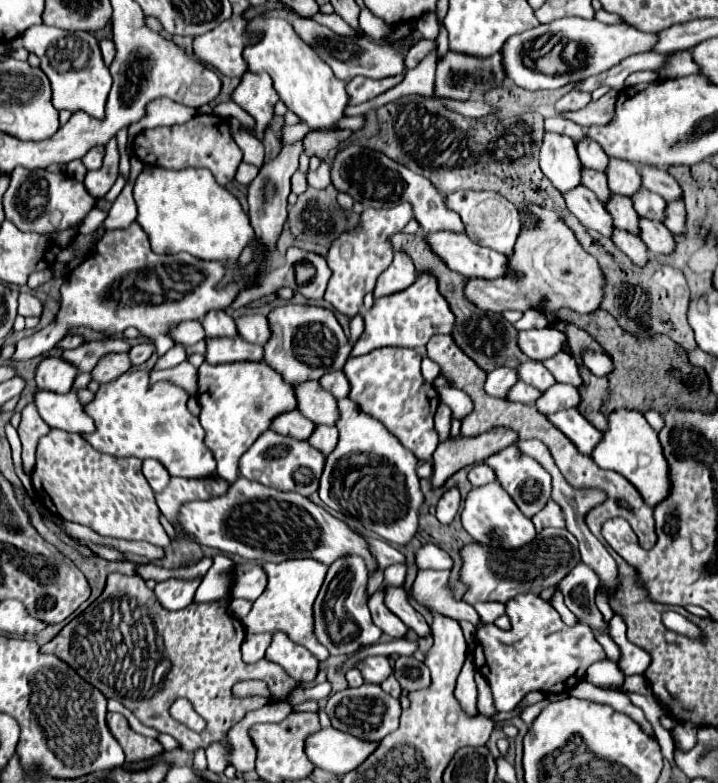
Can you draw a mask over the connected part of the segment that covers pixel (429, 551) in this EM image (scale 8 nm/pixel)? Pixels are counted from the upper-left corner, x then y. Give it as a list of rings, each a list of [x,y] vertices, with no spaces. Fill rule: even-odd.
[[[422,545],[416,553],[416,563],[420,569],[452,569],[450,555],[436,545]]]

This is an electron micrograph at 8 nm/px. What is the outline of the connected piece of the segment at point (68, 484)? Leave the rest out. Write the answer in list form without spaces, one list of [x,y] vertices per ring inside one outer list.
[[[54,427],[38,443],[36,465],[30,479],[32,483],[40,483],[40,499],[46,497],[42,501],[52,515],[86,525],[106,537],[140,539],[166,547],[168,537],[160,525],[160,511],[154,501],[154,491],[142,475],[140,465],[142,461],[136,457],[116,459],[112,455],[102,455],[80,435]]]

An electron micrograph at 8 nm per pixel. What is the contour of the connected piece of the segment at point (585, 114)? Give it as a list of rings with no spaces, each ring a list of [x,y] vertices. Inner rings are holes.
[[[608,91],[604,97],[586,105],[584,109],[574,111],[574,113],[566,113],[566,119],[572,119],[582,127],[586,127],[586,125],[606,125],[610,121],[610,117],[614,117],[616,95],[618,95],[616,91]]]

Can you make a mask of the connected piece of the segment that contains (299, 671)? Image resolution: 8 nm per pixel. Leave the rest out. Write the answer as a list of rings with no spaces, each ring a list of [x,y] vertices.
[[[274,633],[266,659],[280,665],[294,681],[310,683],[318,675],[318,659],[302,645],[292,643],[284,633]]]

